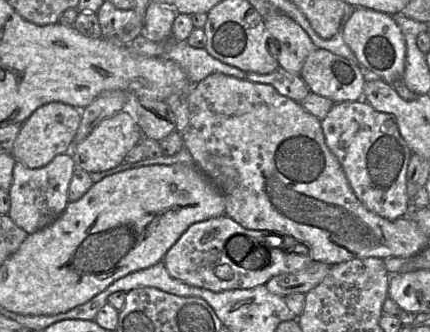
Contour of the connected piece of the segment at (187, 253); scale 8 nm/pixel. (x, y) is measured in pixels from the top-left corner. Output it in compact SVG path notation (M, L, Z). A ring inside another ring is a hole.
M227 215L196 222L180 236L163 258L173 278L188 285L221 292L266 284L272 277L292 273L312 262L304 242L266 230L252 230Z

